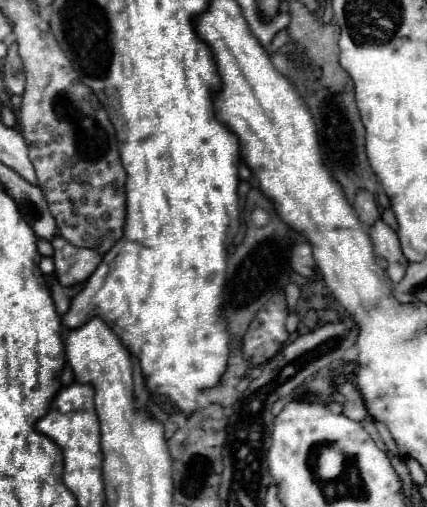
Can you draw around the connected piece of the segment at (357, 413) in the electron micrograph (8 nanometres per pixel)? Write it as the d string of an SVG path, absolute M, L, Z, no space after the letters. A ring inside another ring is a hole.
M344 381L340 385L340 393L344 393L346 397L346 403L344 403L344 415L354 419L354 421L364 421L364 419L370 419L366 407L364 407L364 401L362 401L362 395L360 391L350 383L350 381Z

